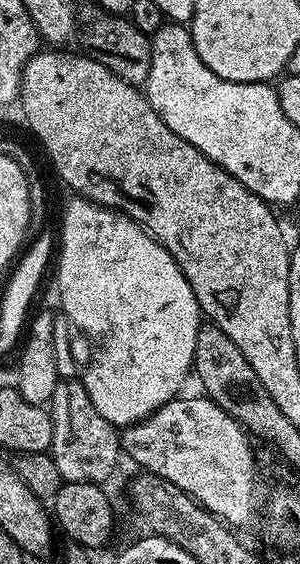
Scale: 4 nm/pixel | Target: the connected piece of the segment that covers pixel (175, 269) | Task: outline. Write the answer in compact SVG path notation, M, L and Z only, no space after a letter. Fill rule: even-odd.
M76 195L71 199L73 201L65 207L64 218L60 221L60 245L58 241L60 262L57 265L55 262L54 265L54 273L56 269L56 285L60 288L60 301L64 304L62 313L98 350L82 373L84 386L90 395L90 403L94 403L98 415L102 415L102 419L106 419L111 425L117 427L137 425L139 421L151 417L152 413L161 409L167 401L173 401L183 390L180 388L183 387L184 380L190 377L193 372L194 349L198 343L198 331L202 324L200 304L196 298L196 292L190 287L190 283L183 271L178 267L178 263L152 238L152 234L144 226L127 217L125 213L119 213L116 209L107 209L104 205L95 205L93 201L88 201L85 197Z

